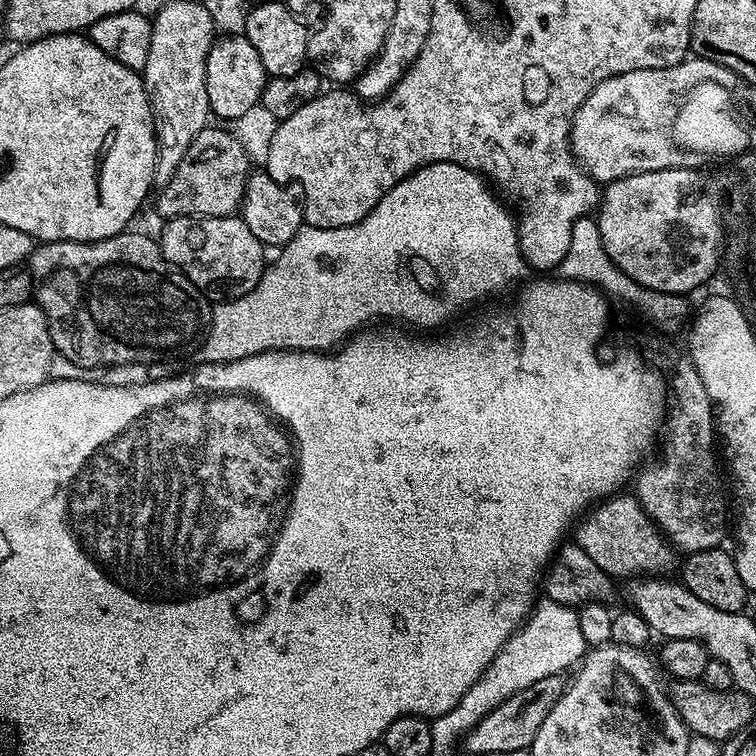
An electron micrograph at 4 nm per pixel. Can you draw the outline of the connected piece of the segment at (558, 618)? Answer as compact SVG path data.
M541 599L528 613L528 619L508 637L502 650L488 664L488 669L462 694L458 703L446 710L446 714L435 717L432 726L432 750L439 754L452 744L452 739L463 737L464 733L482 719L490 710L514 694L534 686L542 678L550 678L567 673L567 668L575 669L586 655L586 645L582 629L578 627L577 609L560 604L557 600Z

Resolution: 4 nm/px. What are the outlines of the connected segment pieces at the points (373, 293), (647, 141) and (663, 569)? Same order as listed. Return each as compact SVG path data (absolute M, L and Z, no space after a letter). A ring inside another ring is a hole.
M439 160L437 164L425 164L410 173L405 180L398 181L385 196L362 218L357 224L345 228L300 228L298 234L289 244L283 245L280 257L276 264L269 263L264 269L262 278L254 290L237 296L234 300L226 300L215 305L216 309L210 312L212 329L204 340L203 359L209 364L225 364L234 362L238 358L246 358L263 352L277 350L295 350L297 352L328 352L337 346L343 345L357 330L363 329L371 320L380 320L389 316L392 320L401 320L404 324L413 324L416 328L440 328L447 320L452 320L463 308L471 306L475 300L484 300L495 292L504 292L515 280L525 279L526 265L524 255L520 252L520 230L515 215L508 213L508 208L499 200L501 197L490 187L489 181L473 168L464 168L461 164L451 164Z
M693 55L691 58L685 58L682 62L678 62L669 68L639 68L638 70L630 70L626 74L618 74L606 78L592 93L586 98L586 102L582 102L580 109L574 114L572 119L572 153L576 155L576 163L580 165L583 171L587 172L593 180L597 182L607 182L609 180L617 180L623 176L633 176L639 172L649 172L650 170L670 170L671 168L696 168L701 162L702 156L696 152L689 152L688 150L680 147L672 139L669 129L666 127L666 120L664 124L664 107L671 102L672 96L679 97L681 94L688 92L689 89L695 87L700 83L718 83L725 86L732 86L732 83L737 83L738 77L736 73L731 72L726 66L722 66L713 60L704 60L698 55Z
M613 494L599 501L575 525L574 543L586 550L594 563L613 578L667 577L675 564L677 567L677 549L672 547L654 521L645 515L635 495L624 495Z

